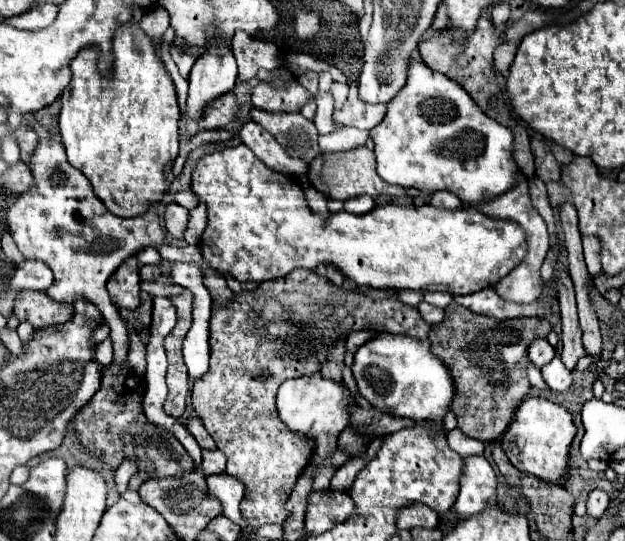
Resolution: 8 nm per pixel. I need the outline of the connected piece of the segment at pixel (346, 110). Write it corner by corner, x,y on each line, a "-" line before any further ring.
350,88
348,100
342,108
334,110
332,118
334,122
341,126
351,126
354,128
364,128
364,130
372,130
376,124
382,122
386,114
386,106
380,104
366,104
358,98
358,90

